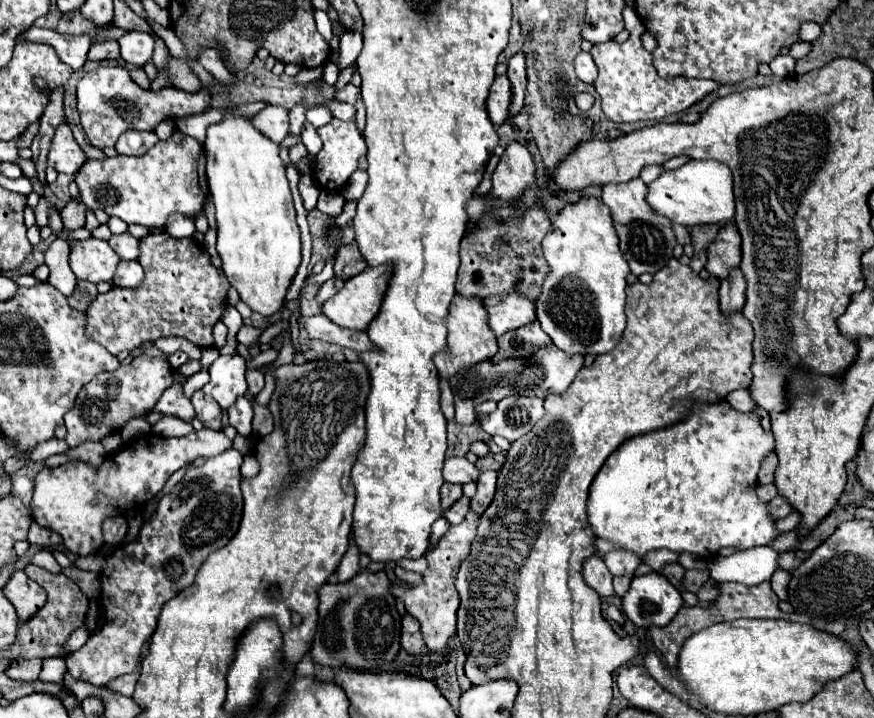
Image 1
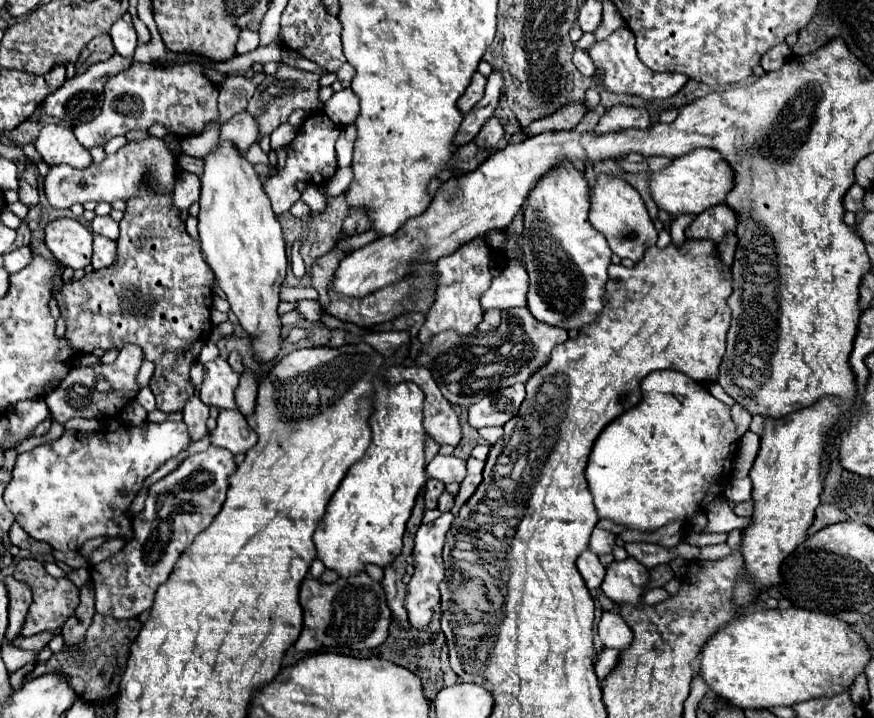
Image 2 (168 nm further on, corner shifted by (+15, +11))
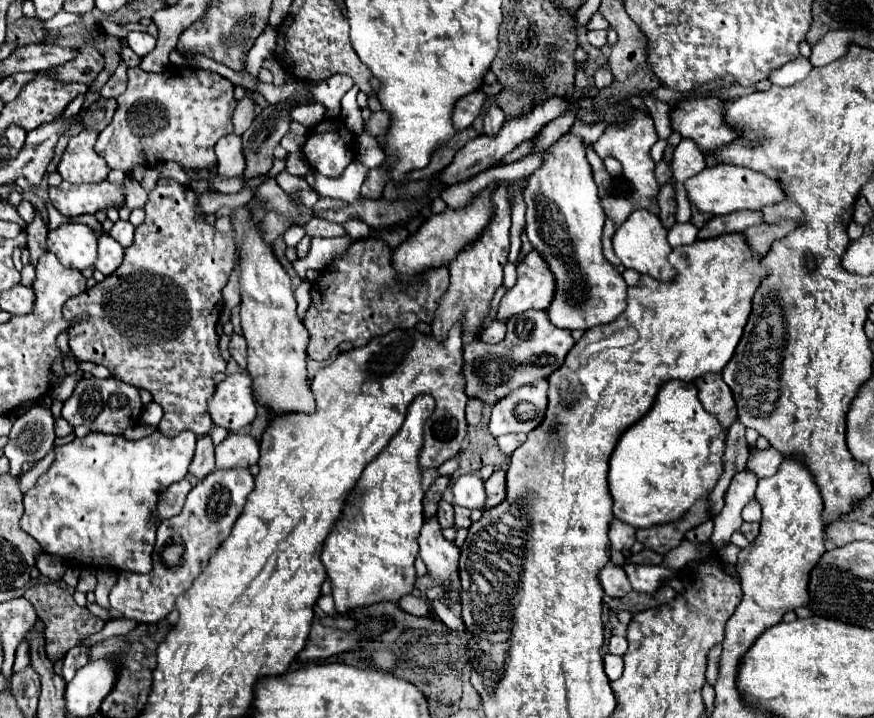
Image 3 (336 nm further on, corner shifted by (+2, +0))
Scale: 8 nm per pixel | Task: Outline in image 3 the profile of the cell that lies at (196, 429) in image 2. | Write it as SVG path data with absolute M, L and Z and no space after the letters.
M210 435L198 439L198 445L196 445L196 455L190 463L190 469L188 473L196 479L196 481L202 481L206 475L210 475L214 471L214 445L212 445L212 439Z

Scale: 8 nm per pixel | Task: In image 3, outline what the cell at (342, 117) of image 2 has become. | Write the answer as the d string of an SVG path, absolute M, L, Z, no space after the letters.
M386 111L372 113L370 119L368 119L368 123L366 123L366 127L368 127L368 131L370 131L374 137L376 137L376 135L384 135L384 133L388 131L388 127L390 127L390 113L386 113Z

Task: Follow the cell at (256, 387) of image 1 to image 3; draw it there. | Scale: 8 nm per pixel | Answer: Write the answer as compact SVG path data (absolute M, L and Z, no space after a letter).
M232 333L228 351L230 351L230 355L236 359L236 363L238 363L242 369L246 369L246 341L244 341L242 335Z

